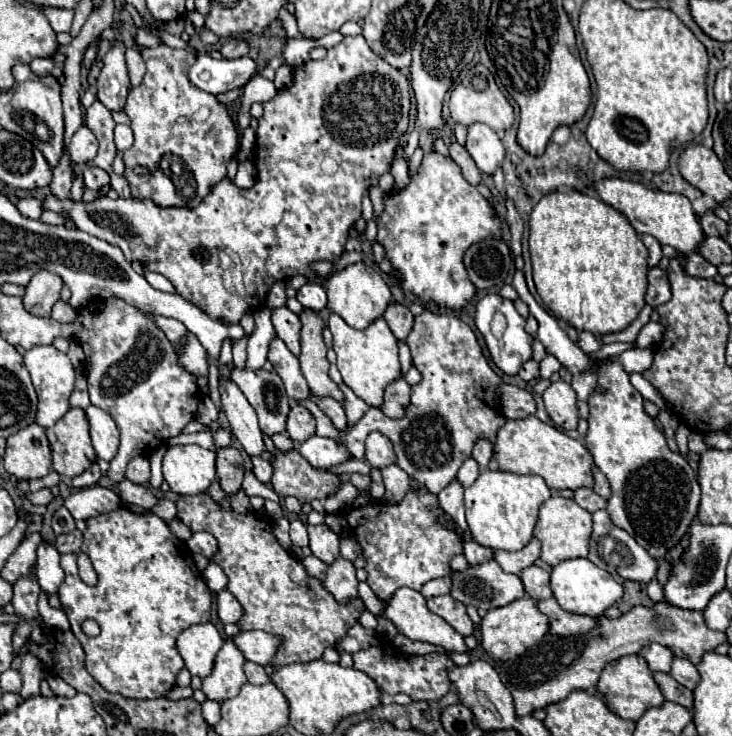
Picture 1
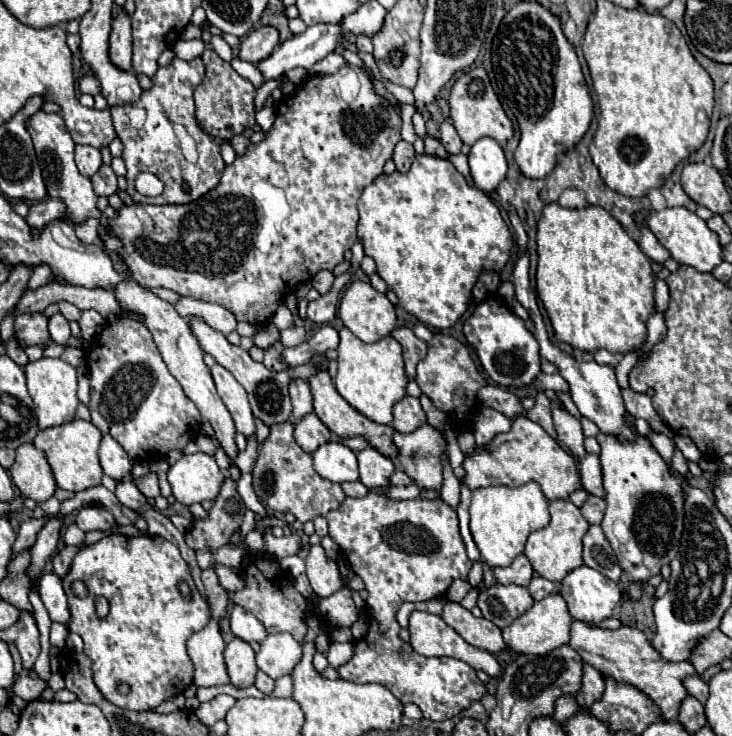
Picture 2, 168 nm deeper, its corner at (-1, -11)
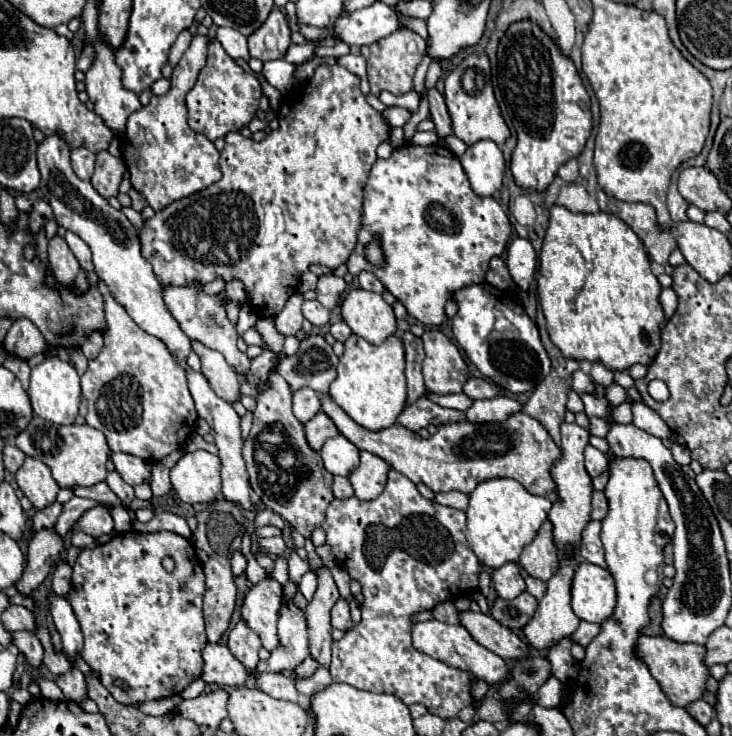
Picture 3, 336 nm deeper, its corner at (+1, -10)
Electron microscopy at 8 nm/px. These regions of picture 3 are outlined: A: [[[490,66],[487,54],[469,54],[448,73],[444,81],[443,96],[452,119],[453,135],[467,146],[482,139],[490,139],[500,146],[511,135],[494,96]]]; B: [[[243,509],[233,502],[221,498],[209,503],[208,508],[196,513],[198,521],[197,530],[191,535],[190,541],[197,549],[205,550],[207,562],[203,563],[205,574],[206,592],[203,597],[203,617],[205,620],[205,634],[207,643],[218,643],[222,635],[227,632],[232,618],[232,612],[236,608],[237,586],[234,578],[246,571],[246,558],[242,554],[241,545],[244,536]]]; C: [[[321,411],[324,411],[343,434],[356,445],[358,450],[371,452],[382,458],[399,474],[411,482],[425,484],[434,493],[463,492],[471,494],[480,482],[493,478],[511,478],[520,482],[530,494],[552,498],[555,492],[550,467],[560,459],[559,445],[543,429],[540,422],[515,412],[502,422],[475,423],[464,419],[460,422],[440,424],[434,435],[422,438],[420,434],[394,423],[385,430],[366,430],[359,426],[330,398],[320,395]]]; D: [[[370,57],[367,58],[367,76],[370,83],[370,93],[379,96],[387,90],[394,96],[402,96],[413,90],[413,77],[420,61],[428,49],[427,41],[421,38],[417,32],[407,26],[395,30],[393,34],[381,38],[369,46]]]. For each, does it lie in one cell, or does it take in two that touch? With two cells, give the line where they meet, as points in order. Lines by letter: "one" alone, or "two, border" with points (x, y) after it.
A: one
B: two, border (239, 551), (237, 550), (230, 558), (230, 571), (235, 576)
C: one
D: one

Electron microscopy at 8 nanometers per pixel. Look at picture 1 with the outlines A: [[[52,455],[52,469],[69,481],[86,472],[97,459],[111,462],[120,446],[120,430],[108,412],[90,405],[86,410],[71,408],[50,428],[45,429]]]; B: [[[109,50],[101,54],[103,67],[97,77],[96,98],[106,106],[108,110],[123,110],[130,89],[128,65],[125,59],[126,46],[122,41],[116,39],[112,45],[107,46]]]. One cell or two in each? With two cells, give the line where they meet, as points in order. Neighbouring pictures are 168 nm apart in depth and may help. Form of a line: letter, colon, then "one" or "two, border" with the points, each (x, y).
A: two, border (85, 410), (89, 437), (97, 458)
B: one

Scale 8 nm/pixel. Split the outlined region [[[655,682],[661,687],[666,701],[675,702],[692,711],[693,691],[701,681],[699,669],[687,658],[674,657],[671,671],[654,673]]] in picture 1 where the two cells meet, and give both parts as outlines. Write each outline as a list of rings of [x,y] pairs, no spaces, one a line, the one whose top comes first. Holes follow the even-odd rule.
[[[674,657],[671,671],[668,673],[673,676],[679,684],[690,688],[692,691],[698,686],[699,681],[701,681],[697,665],[687,660],[687,658]]]
[[[657,672],[654,673],[654,677],[655,682],[661,687],[661,691],[666,701],[681,704],[681,706],[685,706],[685,708],[692,711],[694,695],[690,688],[686,688],[686,686],[679,684],[679,682],[677,682],[673,676],[669,675],[669,673]]]

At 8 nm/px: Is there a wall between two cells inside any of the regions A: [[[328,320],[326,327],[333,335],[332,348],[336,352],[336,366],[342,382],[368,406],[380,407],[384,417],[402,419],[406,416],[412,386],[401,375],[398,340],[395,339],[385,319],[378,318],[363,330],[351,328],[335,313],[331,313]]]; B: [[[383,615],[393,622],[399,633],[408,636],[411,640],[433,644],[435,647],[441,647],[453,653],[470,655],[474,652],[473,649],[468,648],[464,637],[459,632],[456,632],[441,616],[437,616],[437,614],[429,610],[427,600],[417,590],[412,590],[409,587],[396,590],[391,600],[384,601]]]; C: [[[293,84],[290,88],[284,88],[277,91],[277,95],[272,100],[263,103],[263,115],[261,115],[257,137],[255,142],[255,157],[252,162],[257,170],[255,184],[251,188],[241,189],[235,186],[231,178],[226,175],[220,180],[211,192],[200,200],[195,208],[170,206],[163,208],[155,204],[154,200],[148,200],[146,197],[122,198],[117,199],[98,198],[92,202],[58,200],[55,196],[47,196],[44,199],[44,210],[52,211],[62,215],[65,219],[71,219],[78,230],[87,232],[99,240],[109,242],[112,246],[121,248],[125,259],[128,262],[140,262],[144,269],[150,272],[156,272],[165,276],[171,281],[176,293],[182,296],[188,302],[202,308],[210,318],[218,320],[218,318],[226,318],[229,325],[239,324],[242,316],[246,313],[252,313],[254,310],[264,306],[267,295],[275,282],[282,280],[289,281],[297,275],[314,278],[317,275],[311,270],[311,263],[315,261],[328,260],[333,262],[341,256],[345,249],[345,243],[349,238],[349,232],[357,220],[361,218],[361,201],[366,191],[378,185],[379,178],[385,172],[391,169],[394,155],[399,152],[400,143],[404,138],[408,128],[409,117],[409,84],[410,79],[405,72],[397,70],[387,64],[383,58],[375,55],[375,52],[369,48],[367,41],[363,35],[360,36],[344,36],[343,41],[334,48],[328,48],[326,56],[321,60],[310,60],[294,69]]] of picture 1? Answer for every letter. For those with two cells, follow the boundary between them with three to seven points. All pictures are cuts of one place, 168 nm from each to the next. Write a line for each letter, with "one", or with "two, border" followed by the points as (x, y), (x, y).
A: two, border (401, 377), (397, 377), (384, 390), (380, 407)
B: one
C: one

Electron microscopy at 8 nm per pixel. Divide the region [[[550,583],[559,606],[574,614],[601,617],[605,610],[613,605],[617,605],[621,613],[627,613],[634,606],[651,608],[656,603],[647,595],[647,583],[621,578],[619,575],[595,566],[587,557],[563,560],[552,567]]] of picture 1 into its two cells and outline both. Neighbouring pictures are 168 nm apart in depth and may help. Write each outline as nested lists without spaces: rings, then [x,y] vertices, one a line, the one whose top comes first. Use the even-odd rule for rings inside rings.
[[[587,557],[563,560],[552,567],[550,583],[554,598],[563,610],[586,616],[601,617],[605,610],[616,605],[624,594],[623,586],[613,578],[613,574],[595,566]]]
[[[613,574],[613,578],[623,586],[624,590],[623,597],[616,602],[617,608],[619,608],[621,613],[630,612],[634,606],[638,605],[647,608],[655,606],[656,602],[653,602],[647,595],[647,583],[627,580],[616,574]]]

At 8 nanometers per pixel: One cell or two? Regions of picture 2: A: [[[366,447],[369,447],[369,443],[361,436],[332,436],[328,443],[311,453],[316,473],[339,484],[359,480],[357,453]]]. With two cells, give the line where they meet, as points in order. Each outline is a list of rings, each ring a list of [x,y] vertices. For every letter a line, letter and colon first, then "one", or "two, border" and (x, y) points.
A: two, border (329, 442), (342, 443), (356, 453)

